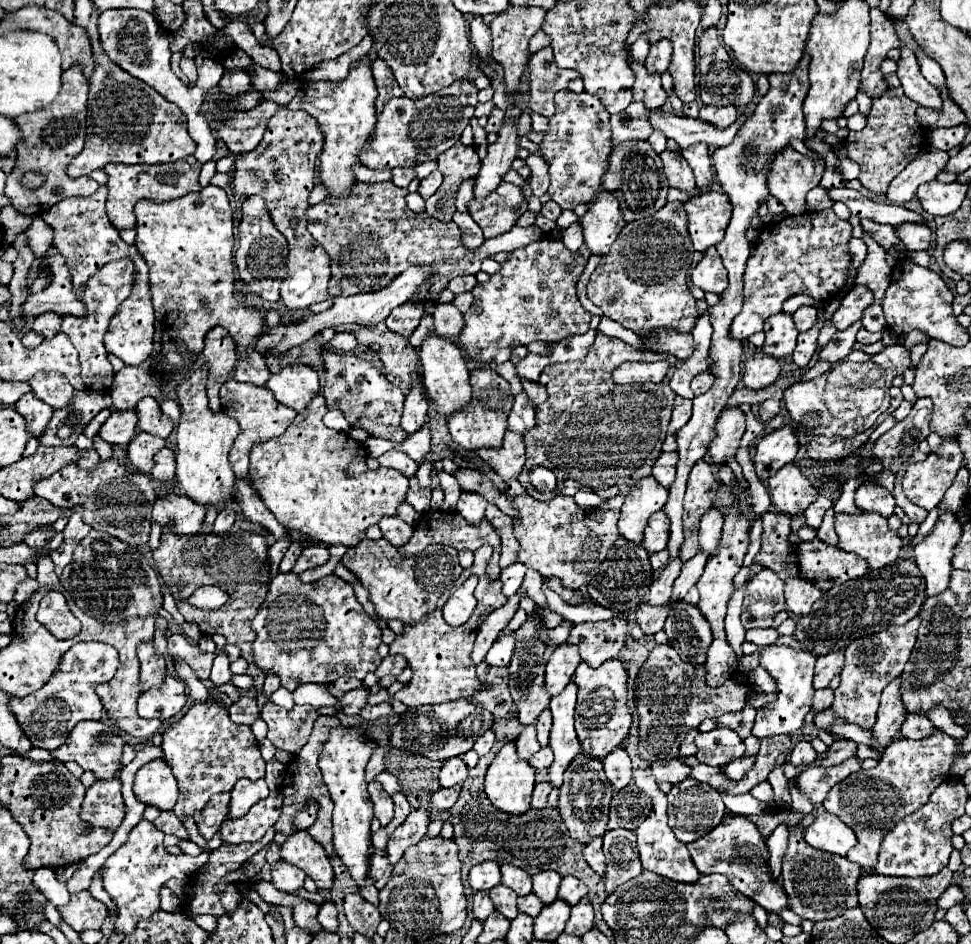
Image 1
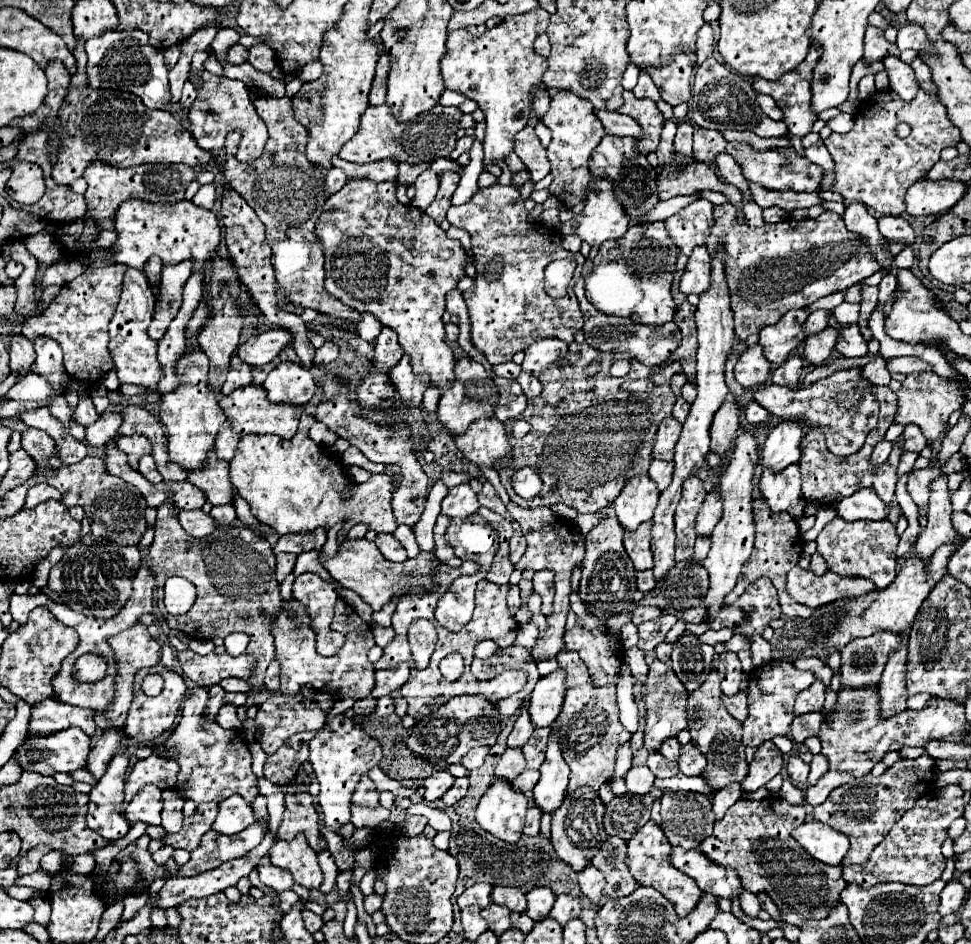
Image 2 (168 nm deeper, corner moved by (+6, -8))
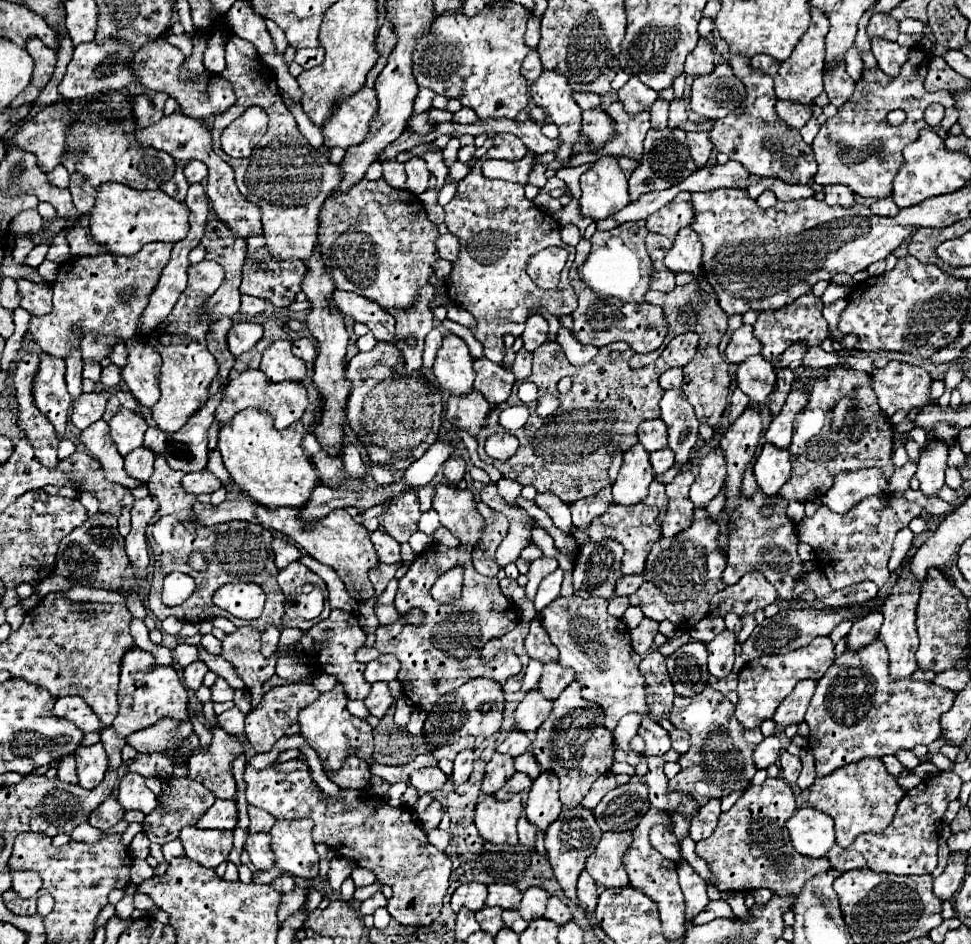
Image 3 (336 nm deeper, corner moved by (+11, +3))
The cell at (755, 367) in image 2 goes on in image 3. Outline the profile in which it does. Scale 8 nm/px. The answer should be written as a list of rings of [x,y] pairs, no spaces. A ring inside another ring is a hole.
[[[741,325],[733,333],[733,337],[725,349],[725,357],[731,363],[741,363],[741,359],[759,355],[759,353],[761,353],[761,343],[753,337],[753,325]]]

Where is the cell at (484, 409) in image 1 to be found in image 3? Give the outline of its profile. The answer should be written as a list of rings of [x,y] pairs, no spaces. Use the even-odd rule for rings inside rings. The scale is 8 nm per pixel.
[[[453,333],[443,335],[443,345],[437,351],[433,373],[439,387],[451,395],[465,395],[473,389],[473,357],[463,339]]]

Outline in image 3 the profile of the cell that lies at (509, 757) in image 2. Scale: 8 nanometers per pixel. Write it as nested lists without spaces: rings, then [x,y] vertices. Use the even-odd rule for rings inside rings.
[[[495,753],[493,759],[487,763],[485,767],[485,777],[483,777],[483,785],[481,785],[481,793],[495,793],[499,791],[507,779],[511,779],[515,773],[513,769],[513,759],[505,757],[501,753]]]

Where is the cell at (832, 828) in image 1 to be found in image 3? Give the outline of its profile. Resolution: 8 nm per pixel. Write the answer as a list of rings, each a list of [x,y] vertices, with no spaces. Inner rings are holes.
[[[813,807],[797,809],[785,827],[797,853],[805,857],[825,857],[829,847],[835,843],[833,819]]]

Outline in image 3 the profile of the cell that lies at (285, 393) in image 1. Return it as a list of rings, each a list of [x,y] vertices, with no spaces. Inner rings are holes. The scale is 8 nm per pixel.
[[[273,341],[261,359],[261,371],[269,381],[299,381],[305,377],[305,361],[291,353],[291,341]]]

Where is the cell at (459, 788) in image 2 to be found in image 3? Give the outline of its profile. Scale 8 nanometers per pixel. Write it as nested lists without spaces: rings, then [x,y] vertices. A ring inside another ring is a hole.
[[[465,749],[455,757],[455,769],[453,769],[453,783],[465,783],[473,771],[473,749]]]

